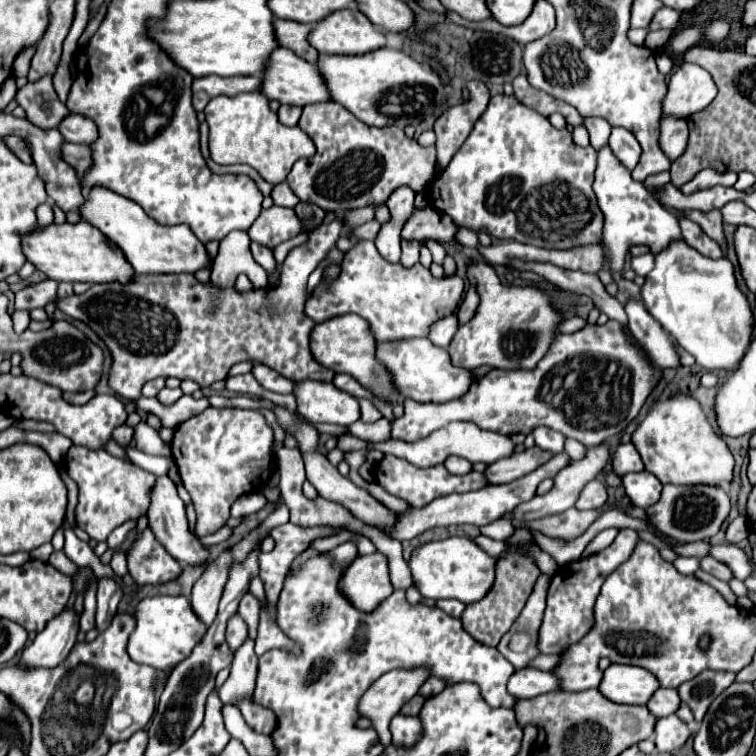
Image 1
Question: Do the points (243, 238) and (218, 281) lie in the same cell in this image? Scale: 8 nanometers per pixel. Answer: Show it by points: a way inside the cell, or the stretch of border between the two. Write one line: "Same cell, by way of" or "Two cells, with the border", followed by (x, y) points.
Same cell, by way of (220, 281)

